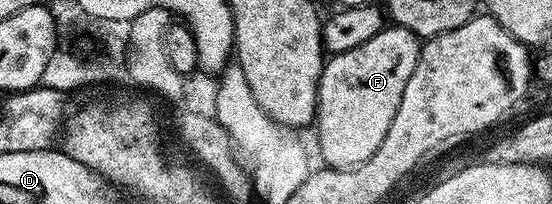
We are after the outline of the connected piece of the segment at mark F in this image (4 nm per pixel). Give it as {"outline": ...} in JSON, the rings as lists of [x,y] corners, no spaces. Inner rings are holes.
{"outline":[[[384,26],[369,42],[336,52],[324,63],[313,128],[319,131],[317,145],[326,167],[354,168],[377,154],[377,146],[385,142],[393,114],[401,106],[405,85],[417,67],[420,47],[420,37],[409,30]]]}

